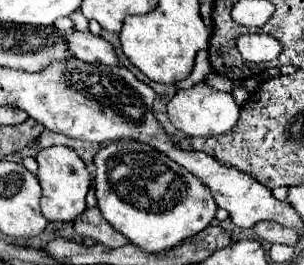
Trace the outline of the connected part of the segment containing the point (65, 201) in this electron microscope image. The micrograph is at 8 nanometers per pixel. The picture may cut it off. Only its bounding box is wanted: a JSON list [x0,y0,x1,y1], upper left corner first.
[36,146,92,222]

